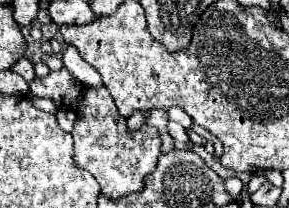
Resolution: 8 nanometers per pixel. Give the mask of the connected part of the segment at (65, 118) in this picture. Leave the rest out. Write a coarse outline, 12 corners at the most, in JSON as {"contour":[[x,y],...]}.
{"contour":[[75,111],[57,112],[59,126],[71,133],[77,117]]}

